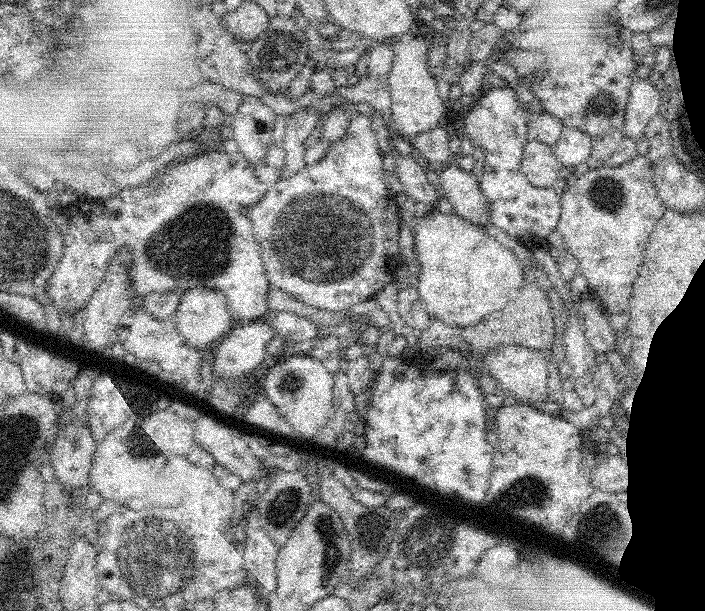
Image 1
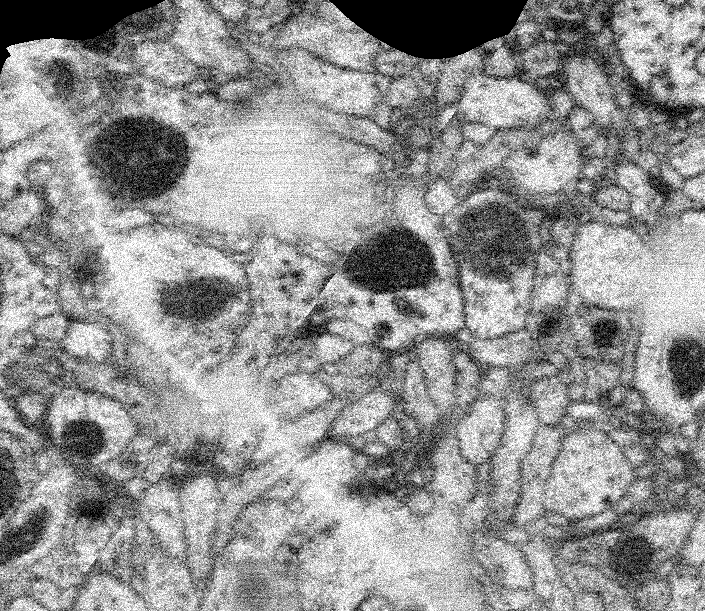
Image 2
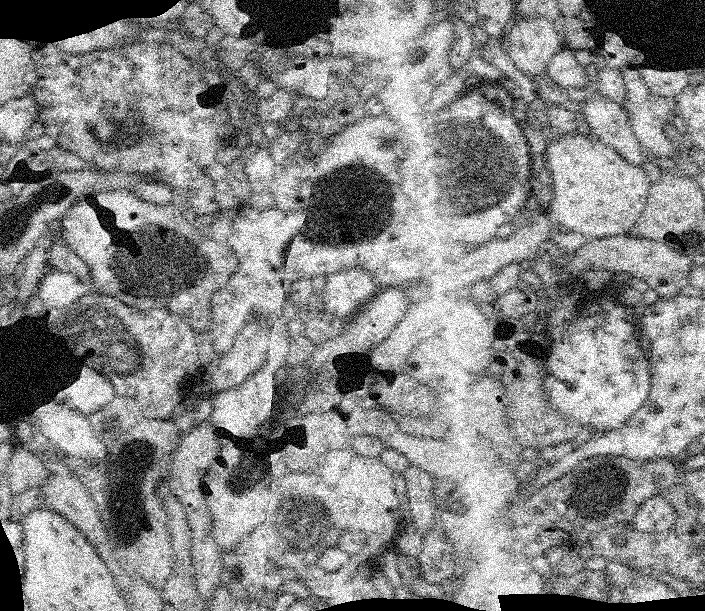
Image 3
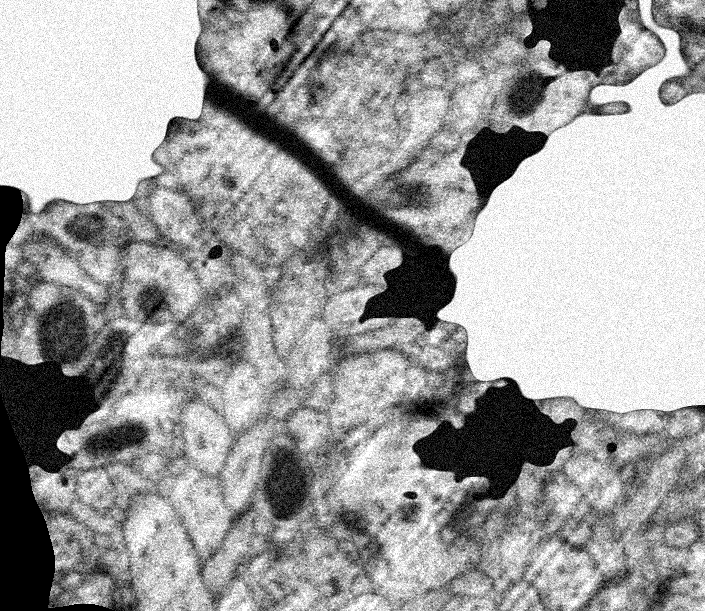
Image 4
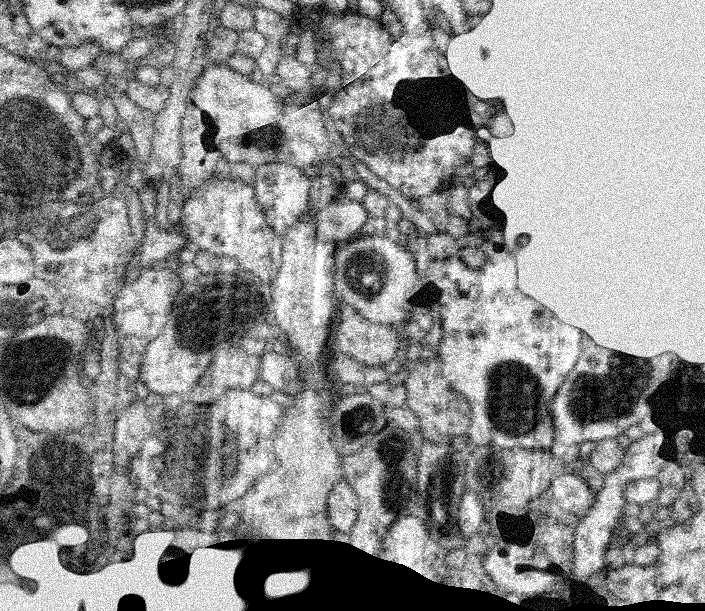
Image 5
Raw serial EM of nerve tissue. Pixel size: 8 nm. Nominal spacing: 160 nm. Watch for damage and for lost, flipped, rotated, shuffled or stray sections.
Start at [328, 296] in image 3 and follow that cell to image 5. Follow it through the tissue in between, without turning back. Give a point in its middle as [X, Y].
[283, 191]

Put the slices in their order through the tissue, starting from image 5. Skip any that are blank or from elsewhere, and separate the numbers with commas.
5, 1, 3, 2, 4

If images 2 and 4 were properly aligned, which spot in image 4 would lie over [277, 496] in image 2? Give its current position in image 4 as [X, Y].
[312, 397]

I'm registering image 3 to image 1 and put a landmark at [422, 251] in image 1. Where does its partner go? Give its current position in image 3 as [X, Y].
[556, 170]

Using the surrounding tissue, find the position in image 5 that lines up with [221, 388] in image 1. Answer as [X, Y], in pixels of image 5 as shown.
[301, 282]

